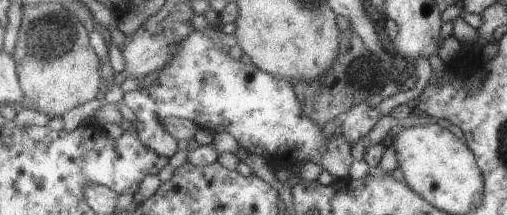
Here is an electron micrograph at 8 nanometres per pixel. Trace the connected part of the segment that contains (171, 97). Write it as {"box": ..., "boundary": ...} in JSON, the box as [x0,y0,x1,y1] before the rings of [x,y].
{"box":[124,31,355,180],"boundary":[[[192,31],[192,34],[177,47],[176,54],[174,54],[172,60],[165,66],[158,75],[158,78],[150,86],[138,89],[137,91],[130,91],[126,94],[124,97],[124,103],[136,114],[136,130],[138,131],[139,137],[143,140],[143,143],[148,148],[155,150],[158,154],[167,157],[174,156],[179,151],[178,139],[173,137],[172,134],[164,128],[164,125],[162,125],[161,122],[166,117],[180,117],[195,121],[199,126],[207,128],[208,130],[214,130],[214,132],[229,132],[232,136],[235,136],[238,139],[238,142],[242,147],[251,153],[266,158],[270,166],[277,169],[279,173],[285,174],[292,165],[310,161],[316,164],[319,163],[322,168],[330,172],[333,180],[349,178],[349,166],[352,166],[355,159],[352,158],[352,146],[351,142],[347,139],[347,136],[339,133],[339,135],[333,134],[328,138],[328,136],[324,134],[323,126],[315,120],[312,120],[312,118],[303,111],[303,104],[301,103],[299,94],[296,92],[295,86],[292,82],[288,79],[276,76],[275,74],[263,71],[259,66],[252,63],[247,65],[242,62],[242,60],[232,60],[232,58],[228,56],[227,51],[228,49],[226,49],[219,41],[210,40],[204,32]]]}

